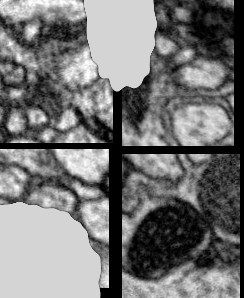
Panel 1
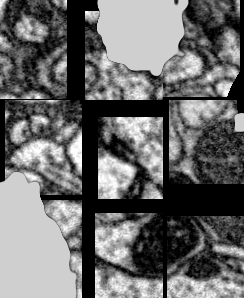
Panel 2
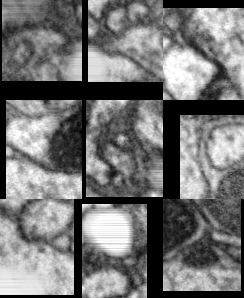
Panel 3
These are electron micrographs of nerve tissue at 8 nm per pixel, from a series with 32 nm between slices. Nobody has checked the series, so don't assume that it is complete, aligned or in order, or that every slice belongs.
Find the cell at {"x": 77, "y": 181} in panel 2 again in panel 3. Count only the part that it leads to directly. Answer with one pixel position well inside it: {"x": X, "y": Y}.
{"x": 144, "y": 43}

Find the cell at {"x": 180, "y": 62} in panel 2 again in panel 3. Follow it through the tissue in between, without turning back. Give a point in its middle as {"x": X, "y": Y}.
{"x": 101, "y": 284}

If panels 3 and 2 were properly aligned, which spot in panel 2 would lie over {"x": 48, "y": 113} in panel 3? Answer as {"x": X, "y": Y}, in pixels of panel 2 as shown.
{"x": 127, "y": 220}

